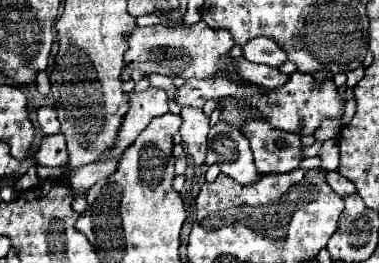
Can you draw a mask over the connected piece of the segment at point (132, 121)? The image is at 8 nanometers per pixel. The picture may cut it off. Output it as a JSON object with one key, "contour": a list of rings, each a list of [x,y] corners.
{"contour":[[[147,88],[145,92],[135,94],[129,100],[129,112],[123,118],[123,124],[119,126],[115,148],[111,148],[111,152],[105,152],[103,160],[119,156],[119,152],[123,152],[137,138],[137,134],[149,124],[153,116],[161,116],[165,112],[169,112],[167,94],[161,88]]]}

